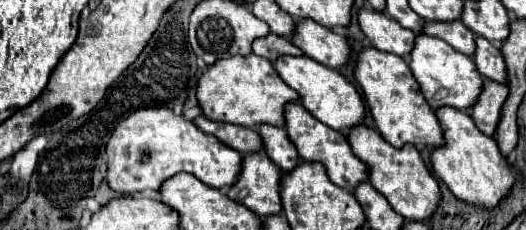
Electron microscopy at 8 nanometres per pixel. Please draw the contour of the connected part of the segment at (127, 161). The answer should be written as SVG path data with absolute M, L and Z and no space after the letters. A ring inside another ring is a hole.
M144 107L120 121L112 131L106 145L106 181L114 191L120 193L134 193L144 189L158 191L164 179L186 171L210 187L230 187L240 171L240 153L254 153L260 149L262 141L260 135L256 135L256 129L234 127L232 123L214 123L204 115L188 121L180 115L174 115L166 107ZM194 125L202 127L204 133Z

